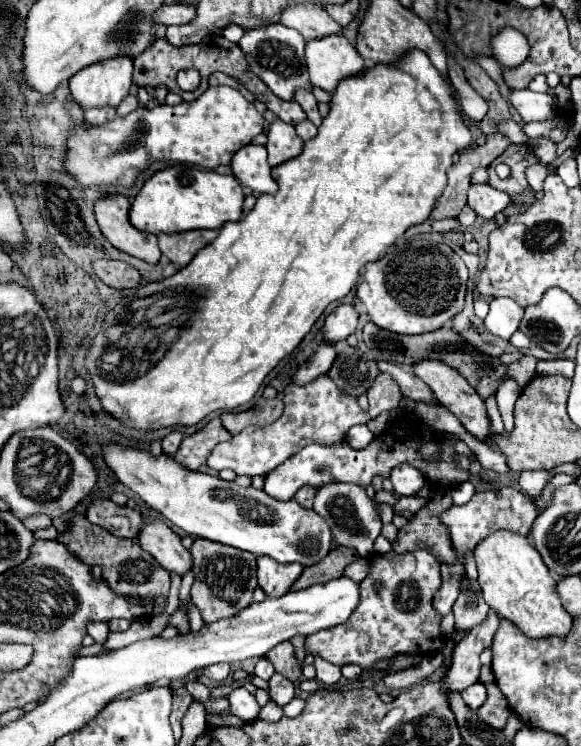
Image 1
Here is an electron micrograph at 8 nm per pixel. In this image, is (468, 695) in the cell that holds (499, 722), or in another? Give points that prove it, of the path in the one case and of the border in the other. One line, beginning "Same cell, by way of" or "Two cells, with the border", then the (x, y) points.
Two cells, with the border (476, 711), (479, 708), (481, 708), (481, 706), (483, 706), (483, 704), (487, 701), (487, 691), (484, 683)

